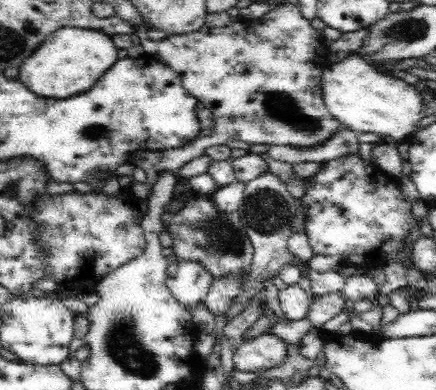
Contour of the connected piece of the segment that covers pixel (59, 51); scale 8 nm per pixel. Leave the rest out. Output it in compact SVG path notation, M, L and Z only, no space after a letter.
M73 26L62 27L48 34L17 66L17 81L38 96L65 99L92 86L118 60L118 50L111 36L104 32Z

